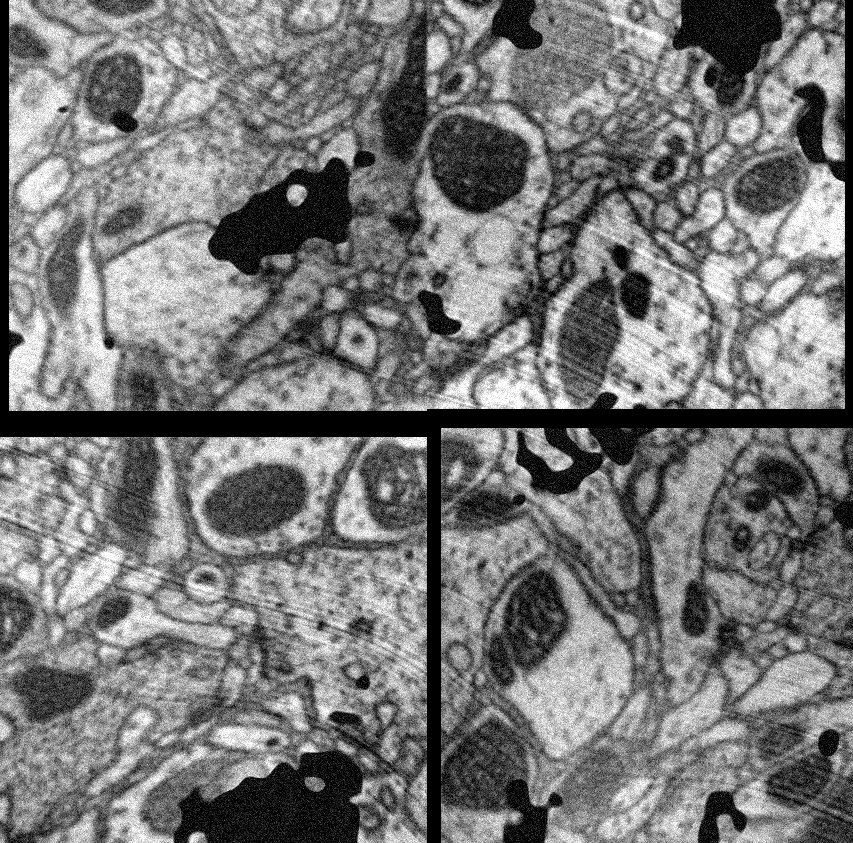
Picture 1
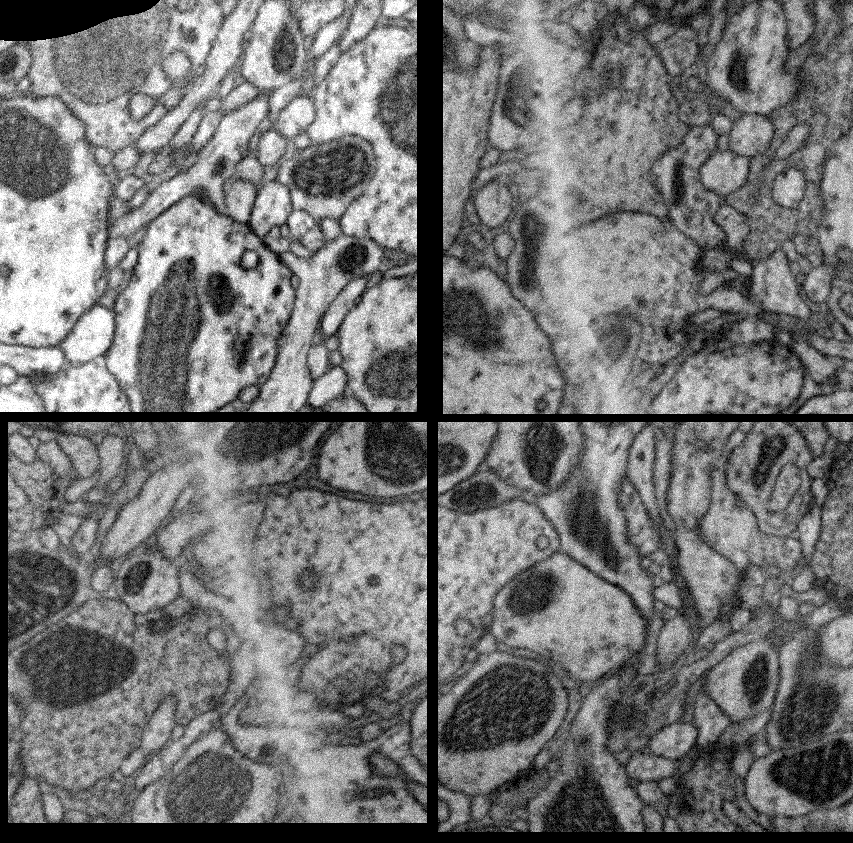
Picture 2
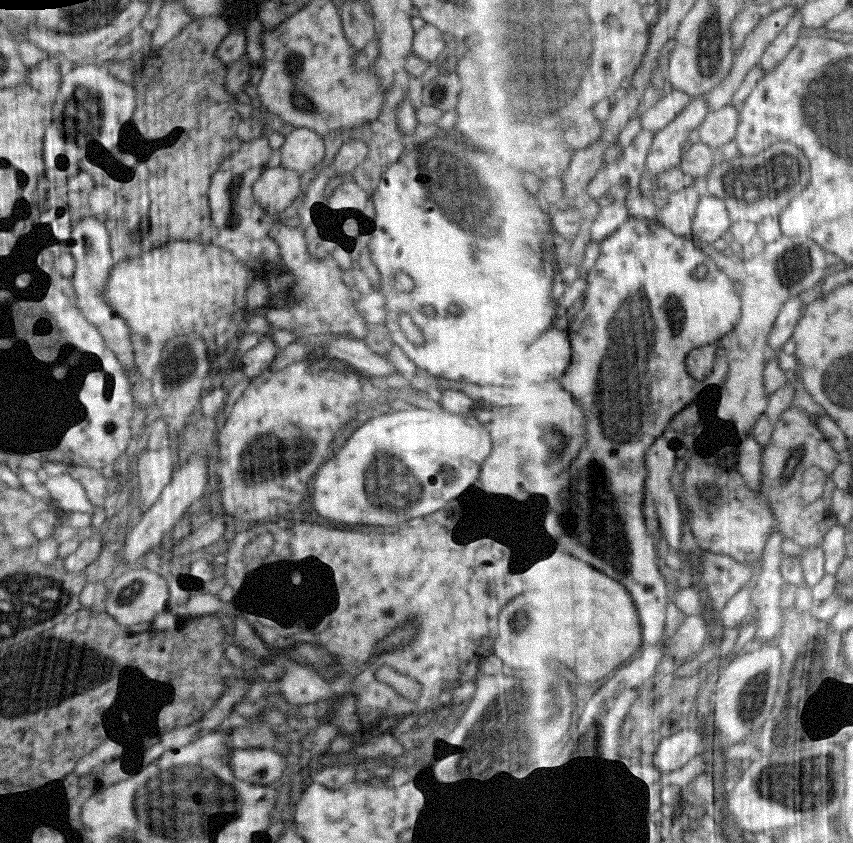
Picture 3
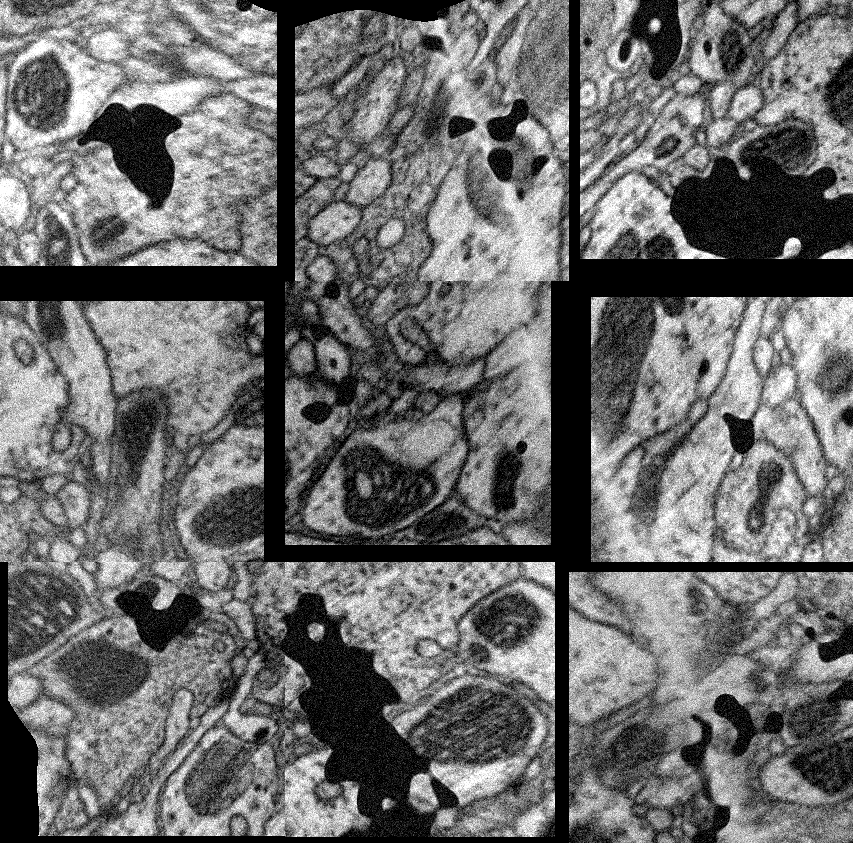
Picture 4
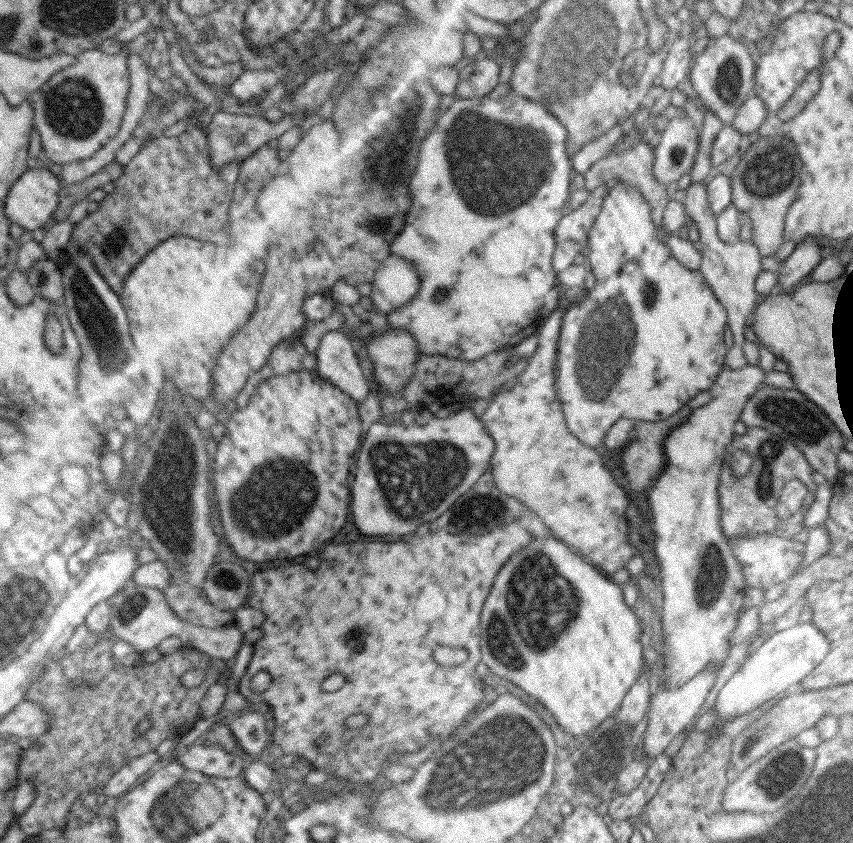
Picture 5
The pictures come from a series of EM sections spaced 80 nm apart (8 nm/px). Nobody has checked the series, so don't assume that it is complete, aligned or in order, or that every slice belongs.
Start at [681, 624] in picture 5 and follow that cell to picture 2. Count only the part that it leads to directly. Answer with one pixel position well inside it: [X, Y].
[697, 442]

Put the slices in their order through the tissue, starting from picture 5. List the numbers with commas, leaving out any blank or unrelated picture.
5, 1, 4, 2, 3

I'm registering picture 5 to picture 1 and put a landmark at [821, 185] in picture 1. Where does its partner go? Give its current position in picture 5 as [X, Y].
[820, 168]

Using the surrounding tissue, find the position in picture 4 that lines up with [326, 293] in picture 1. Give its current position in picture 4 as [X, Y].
[309, 312]

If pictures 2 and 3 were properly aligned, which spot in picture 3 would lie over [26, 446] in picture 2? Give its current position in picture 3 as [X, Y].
[34, 476]

